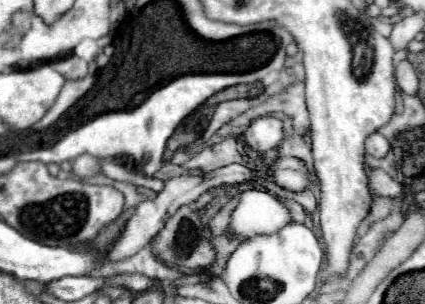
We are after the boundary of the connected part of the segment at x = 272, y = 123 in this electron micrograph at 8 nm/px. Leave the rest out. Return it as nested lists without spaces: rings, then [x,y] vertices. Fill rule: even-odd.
[[[265,115],[255,119],[249,129],[243,133],[245,143],[253,149],[253,151],[269,151],[275,147],[281,147],[285,141],[285,133],[283,133],[283,121],[273,117],[273,115]]]

